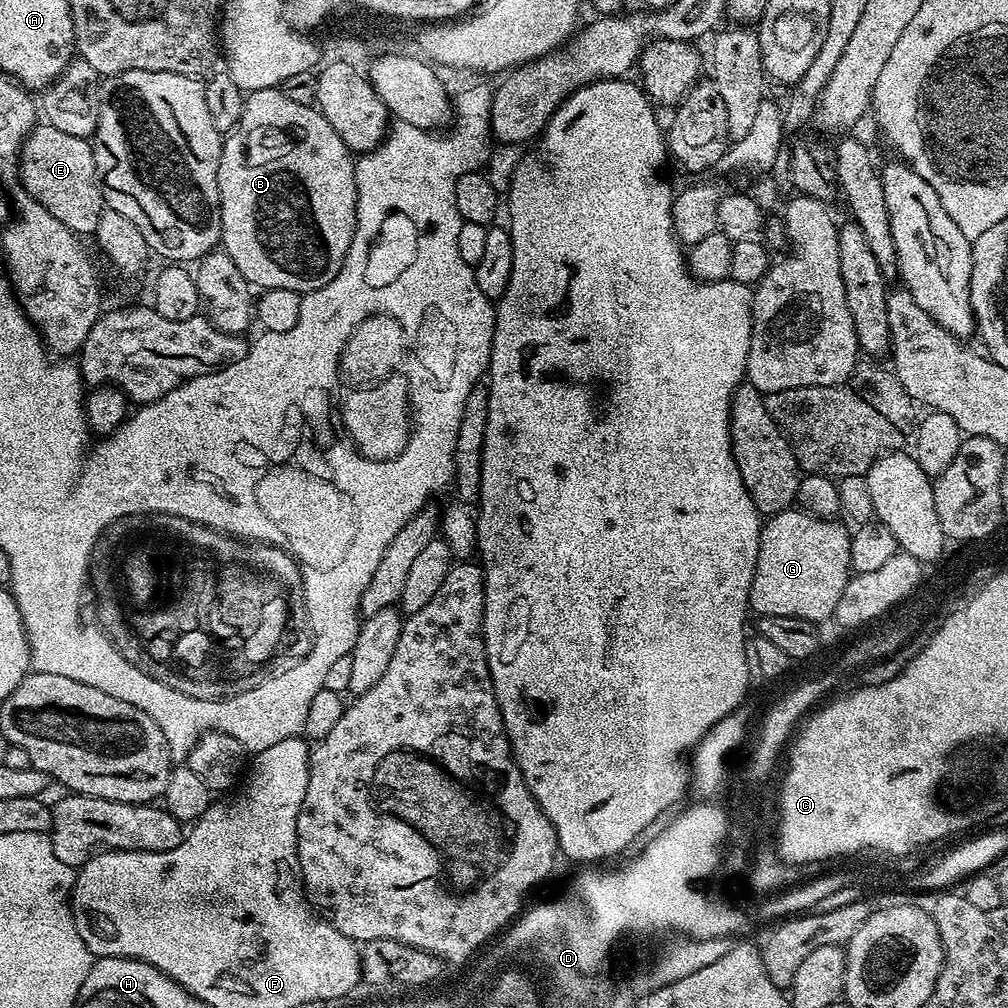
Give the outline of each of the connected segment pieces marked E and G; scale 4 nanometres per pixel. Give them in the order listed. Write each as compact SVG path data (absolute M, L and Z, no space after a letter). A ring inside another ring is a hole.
M46 122L37 123L32 133L24 140L23 146L20 147L19 183L39 204L46 206L46 210L50 210L50 214L54 214L54 218L58 218L62 226L66 226L71 232L77 234L95 233L98 218L106 210L104 195L100 192L100 180L96 176L92 144L83 136L54 130L54 126Z
M793 506L763 521L758 546L758 566L748 599L757 617L781 616L813 622L831 621L838 598L853 575L850 562L852 532L836 518L814 516Z

